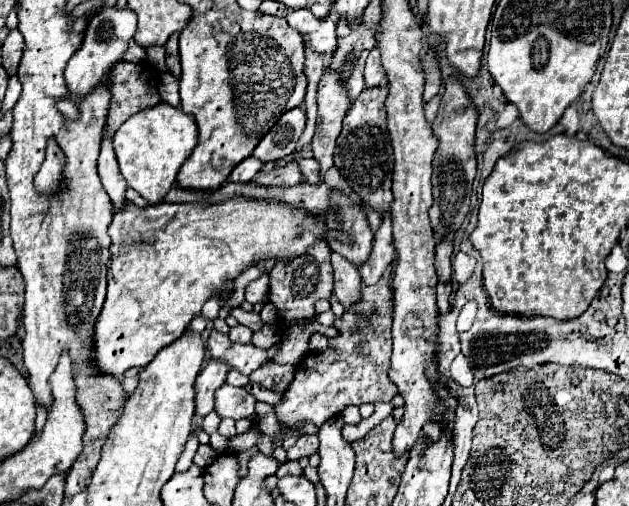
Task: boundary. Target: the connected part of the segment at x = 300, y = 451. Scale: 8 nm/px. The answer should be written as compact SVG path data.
M303 435L297 439L297 443L287 451L287 457L297 461L301 457L309 457L317 453L317 437L315 435Z

